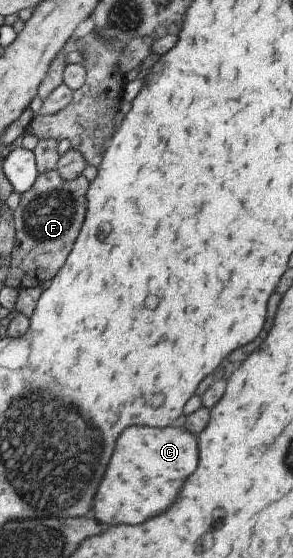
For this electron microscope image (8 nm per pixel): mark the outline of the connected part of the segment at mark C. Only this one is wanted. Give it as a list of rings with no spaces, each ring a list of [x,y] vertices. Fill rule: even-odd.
[[[127,427],[115,441],[113,455],[93,495],[91,513],[103,525],[143,523],[171,505],[183,481],[195,471],[195,465],[197,441],[185,429]]]

